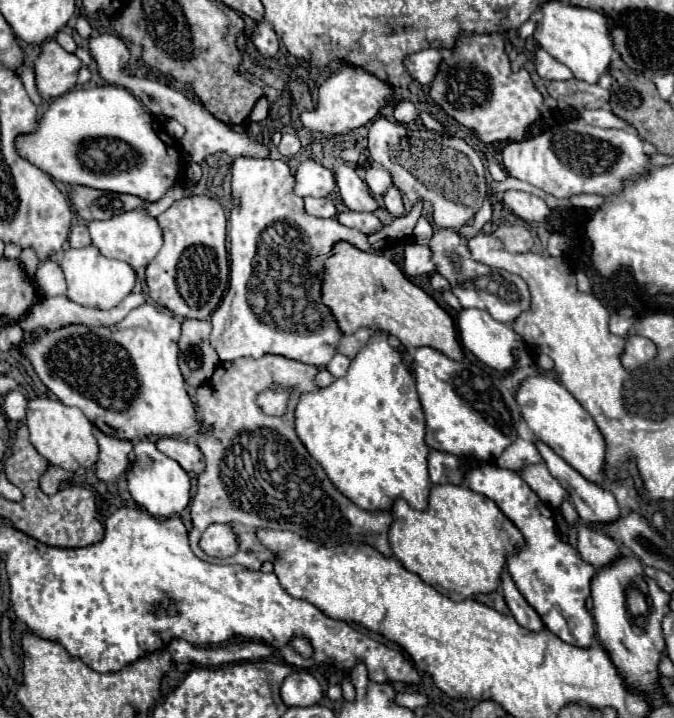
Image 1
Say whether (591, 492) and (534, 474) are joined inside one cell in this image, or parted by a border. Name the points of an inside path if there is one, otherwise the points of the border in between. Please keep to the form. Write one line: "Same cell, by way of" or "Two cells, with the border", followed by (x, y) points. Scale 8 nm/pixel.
Two cells, with the border (542, 462), (547, 466), (549, 473), (563, 484), (570, 499)

